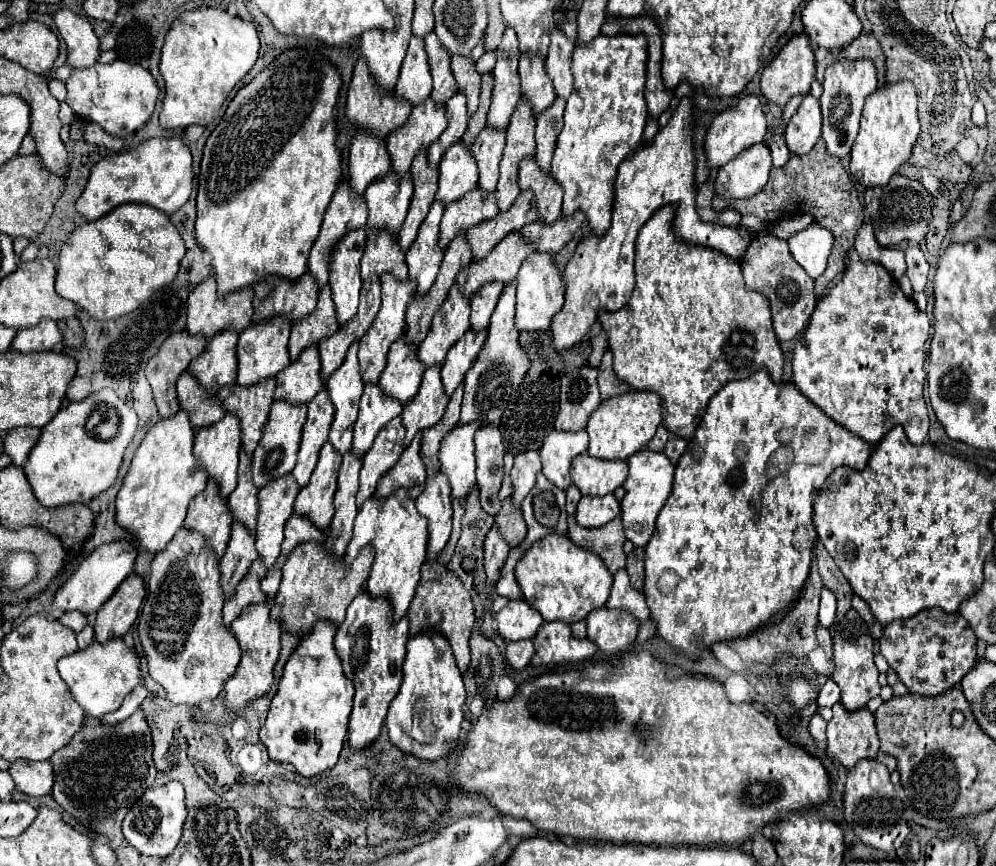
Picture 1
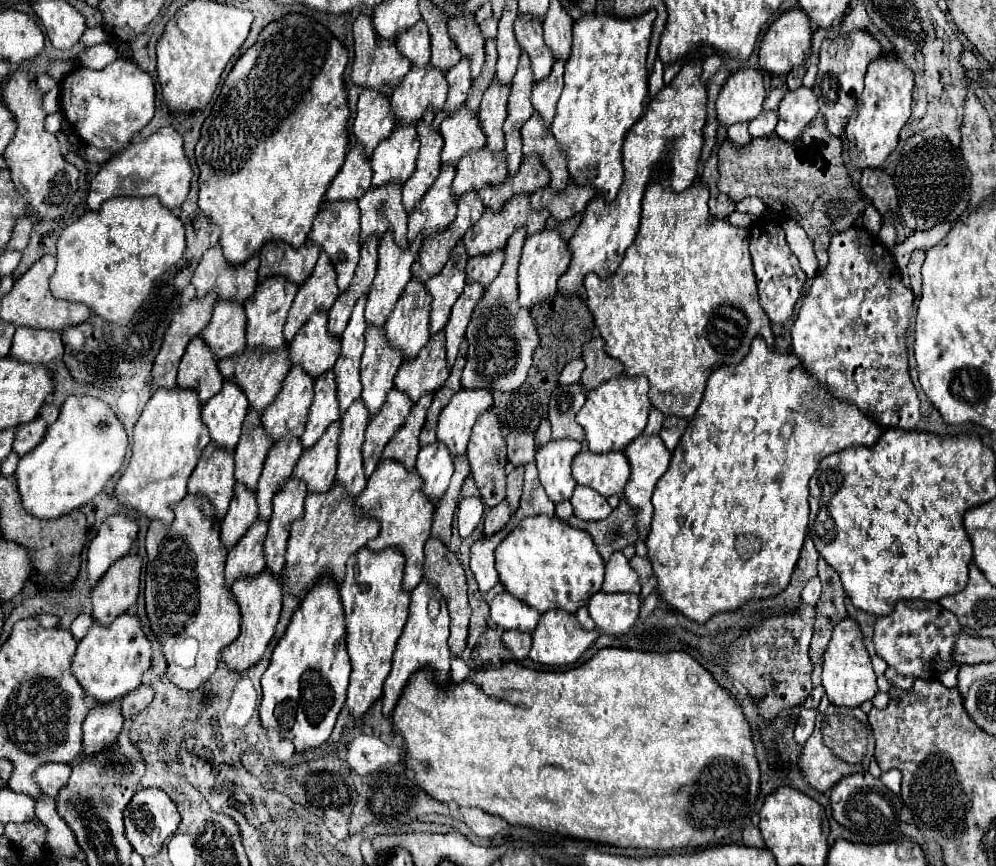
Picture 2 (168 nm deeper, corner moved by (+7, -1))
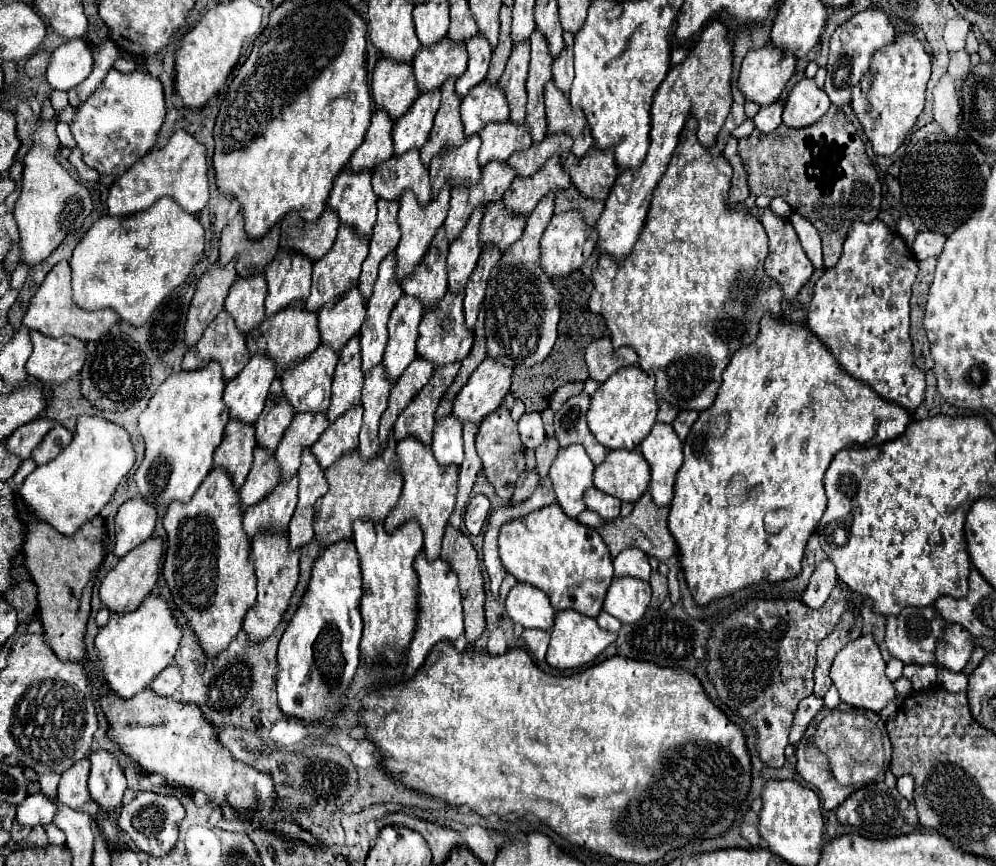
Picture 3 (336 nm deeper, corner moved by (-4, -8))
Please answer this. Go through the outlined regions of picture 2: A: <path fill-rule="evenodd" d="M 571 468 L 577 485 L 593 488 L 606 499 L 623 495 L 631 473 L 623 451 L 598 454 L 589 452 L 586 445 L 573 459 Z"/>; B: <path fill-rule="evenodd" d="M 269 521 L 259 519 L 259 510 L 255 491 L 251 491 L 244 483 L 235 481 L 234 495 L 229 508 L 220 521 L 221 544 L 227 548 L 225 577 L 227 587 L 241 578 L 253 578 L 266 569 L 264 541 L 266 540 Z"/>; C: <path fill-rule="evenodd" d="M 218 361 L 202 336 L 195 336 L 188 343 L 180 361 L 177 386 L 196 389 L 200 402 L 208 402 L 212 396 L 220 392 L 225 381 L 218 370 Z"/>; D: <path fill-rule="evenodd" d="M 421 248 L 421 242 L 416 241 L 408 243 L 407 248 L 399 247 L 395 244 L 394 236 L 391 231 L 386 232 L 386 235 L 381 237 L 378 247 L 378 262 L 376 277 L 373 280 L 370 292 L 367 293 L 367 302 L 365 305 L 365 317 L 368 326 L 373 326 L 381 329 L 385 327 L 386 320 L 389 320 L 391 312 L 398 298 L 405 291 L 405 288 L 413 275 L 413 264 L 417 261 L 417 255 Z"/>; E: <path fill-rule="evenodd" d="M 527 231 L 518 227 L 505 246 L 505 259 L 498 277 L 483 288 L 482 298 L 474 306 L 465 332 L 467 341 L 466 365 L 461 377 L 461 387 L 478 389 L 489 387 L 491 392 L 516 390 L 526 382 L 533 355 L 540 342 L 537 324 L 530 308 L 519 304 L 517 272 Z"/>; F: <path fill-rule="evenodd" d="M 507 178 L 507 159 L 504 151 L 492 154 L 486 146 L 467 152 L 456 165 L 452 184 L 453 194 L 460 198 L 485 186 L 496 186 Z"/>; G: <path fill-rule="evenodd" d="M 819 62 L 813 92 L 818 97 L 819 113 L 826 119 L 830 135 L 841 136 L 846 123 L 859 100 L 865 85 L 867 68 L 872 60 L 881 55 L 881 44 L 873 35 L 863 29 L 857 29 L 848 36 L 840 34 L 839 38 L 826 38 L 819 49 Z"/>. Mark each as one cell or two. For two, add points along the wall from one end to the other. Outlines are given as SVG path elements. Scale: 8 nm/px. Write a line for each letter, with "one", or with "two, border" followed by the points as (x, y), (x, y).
A: one
B: two, border (258, 517), (233, 546), (227, 549)
C: one
D: one
E: one
F: one
G: one

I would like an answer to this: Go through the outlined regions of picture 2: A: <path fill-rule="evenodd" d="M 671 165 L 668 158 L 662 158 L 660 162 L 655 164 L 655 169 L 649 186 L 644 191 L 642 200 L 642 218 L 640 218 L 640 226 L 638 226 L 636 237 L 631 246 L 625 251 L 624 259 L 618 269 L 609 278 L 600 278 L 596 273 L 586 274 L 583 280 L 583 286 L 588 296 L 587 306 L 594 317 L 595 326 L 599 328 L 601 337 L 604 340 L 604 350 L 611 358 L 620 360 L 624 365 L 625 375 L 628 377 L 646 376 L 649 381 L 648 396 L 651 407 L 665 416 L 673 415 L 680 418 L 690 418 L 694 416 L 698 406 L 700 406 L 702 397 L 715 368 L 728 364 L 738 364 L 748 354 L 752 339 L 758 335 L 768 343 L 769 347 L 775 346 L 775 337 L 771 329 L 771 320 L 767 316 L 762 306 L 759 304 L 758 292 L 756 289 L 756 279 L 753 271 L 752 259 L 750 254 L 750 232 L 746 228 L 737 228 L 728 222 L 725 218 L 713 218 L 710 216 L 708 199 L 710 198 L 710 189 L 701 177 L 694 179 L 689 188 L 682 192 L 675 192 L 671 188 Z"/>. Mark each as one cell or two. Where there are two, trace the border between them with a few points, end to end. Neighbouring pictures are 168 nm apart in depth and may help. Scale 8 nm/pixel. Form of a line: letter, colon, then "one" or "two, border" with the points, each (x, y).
A: one

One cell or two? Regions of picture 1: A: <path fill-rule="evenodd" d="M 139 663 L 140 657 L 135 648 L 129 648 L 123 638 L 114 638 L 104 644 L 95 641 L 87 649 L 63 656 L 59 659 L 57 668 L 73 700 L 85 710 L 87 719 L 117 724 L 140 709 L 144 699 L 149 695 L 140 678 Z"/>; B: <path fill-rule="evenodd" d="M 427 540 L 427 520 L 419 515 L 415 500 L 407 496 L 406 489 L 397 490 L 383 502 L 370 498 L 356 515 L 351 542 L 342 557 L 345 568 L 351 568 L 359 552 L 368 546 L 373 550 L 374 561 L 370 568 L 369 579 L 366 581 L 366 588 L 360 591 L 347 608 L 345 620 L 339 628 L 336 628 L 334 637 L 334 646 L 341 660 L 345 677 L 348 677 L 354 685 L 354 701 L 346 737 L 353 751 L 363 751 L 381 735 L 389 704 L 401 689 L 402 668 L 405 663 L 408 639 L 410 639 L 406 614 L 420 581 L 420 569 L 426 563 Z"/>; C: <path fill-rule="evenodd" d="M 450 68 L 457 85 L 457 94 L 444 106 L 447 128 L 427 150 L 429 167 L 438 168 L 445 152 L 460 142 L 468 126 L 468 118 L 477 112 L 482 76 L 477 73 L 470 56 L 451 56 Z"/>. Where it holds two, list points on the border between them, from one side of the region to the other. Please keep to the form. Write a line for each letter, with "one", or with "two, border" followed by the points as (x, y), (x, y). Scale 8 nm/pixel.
A: two, border (140, 680), (113, 712), (105, 714), (100, 719)
B: two, border (366, 588), (373, 597), (386, 600), (390, 605), (393, 621), (405, 617)
C: two, border (458, 92), (461, 91), (464, 94), (468, 117)

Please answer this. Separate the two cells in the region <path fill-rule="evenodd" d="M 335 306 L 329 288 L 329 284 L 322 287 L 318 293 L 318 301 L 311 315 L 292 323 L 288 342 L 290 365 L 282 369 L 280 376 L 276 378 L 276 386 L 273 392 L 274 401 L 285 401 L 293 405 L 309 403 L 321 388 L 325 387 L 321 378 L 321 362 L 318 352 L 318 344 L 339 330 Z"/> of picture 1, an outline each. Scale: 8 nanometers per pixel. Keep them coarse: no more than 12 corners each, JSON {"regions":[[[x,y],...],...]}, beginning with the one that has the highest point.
{"regions":[[[329,284],[313,313],[292,323],[290,361],[339,329]],[[318,346],[277,376],[273,400],[309,403],[325,387]]]}

